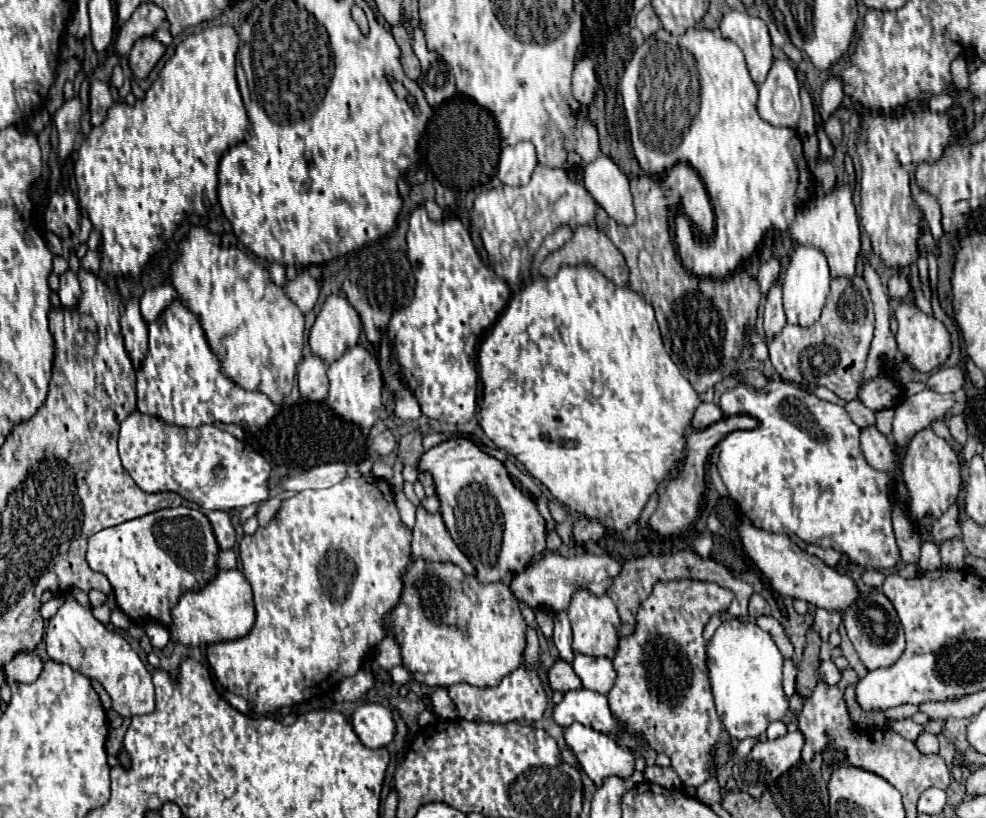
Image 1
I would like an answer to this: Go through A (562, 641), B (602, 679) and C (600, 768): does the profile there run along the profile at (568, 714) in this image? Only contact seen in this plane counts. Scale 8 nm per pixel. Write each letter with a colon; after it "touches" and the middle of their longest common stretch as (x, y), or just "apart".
A: apart
B: touches (593, 691)
C: touches (601, 731)

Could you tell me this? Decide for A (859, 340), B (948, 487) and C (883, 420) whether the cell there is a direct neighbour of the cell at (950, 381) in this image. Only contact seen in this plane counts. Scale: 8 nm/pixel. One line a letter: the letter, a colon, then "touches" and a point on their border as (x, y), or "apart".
A: apart
B: apart
C: apart

